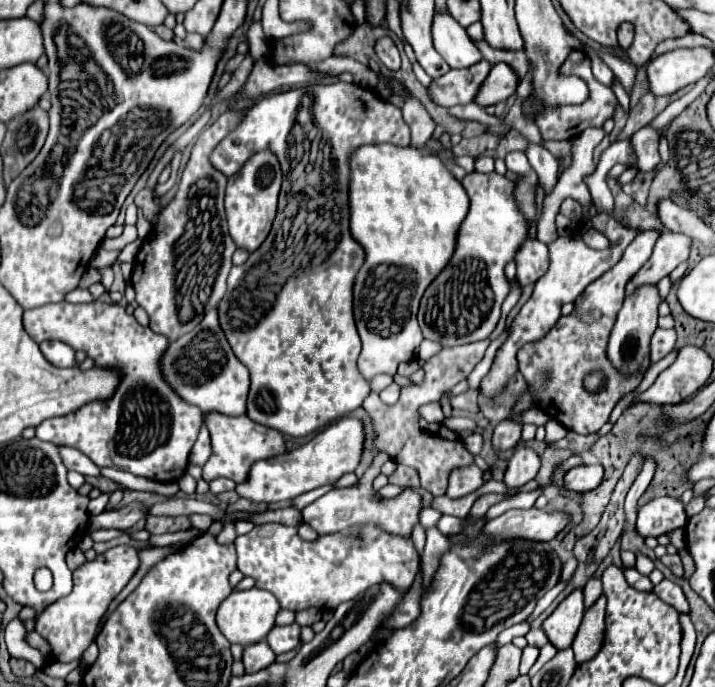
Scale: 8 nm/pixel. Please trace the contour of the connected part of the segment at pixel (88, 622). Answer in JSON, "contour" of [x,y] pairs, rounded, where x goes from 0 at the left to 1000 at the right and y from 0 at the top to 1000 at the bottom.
{"contour":[[[165,793],[137,808],[131,817],[120,817],[112,828],[103,831],[103,860],[95,869],[87,869],[62,884],[62,889],[50,901],[50,918],[73,939],[73,959],[95,965],[109,959],[123,945],[123,939],[131,933],[140,898],[148,892],[157,872],[176,854],[176,849],[193,831],[193,805],[196,799],[185,793]]]}

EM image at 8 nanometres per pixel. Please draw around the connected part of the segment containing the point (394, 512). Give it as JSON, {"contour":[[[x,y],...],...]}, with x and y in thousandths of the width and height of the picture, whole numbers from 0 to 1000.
{"contour":[[[529,671],[520,674],[520,680],[512,686],[512,691],[492,709],[487,712],[464,712],[462,718],[450,721],[448,726],[442,726],[439,732],[434,732],[431,738],[422,741],[422,755],[428,761],[436,764],[436,770],[445,779],[459,779],[459,776],[470,776],[478,770],[487,770],[490,764],[498,761],[529,761],[531,770],[548,776],[548,779],[559,779],[559,782],[573,782],[576,767],[585,761],[585,747],[590,741],[590,726],[582,715],[576,712],[565,712],[557,723],[551,726],[534,726],[526,729],[523,726],[523,712],[517,706],[517,691],[526,691],[526,680]]]}

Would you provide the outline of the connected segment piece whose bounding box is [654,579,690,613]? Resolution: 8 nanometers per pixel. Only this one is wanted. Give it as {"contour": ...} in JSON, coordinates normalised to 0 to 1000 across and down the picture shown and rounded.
{"contour":[[[937,843],[923,846],[923,849],[915,854],[915,863],[917,863],[929,878],[934,878],[937,884],[943,884],[948,892],[962,892],[962,889],[965,889],[962,875],[959,875],[954,857],[951,857],[943,846],[937,846]]]}

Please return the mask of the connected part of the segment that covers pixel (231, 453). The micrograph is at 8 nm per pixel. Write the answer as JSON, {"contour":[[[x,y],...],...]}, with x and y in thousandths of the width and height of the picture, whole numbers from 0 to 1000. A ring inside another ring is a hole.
{"contour":[[[305,601],[291,604],[291,624],[297,636],[297,662],[283,683],[283,694],[288,700],[297,700],[302,694],[316,694],[316,697],[324,697],[327,703],[338,703],[344,700],[344,691],[358,671],[400,659],[400,645],[394,630],[369,619],[364,622],[361,616],[350,613],[344,604],[338,607],[319,607]]]}

